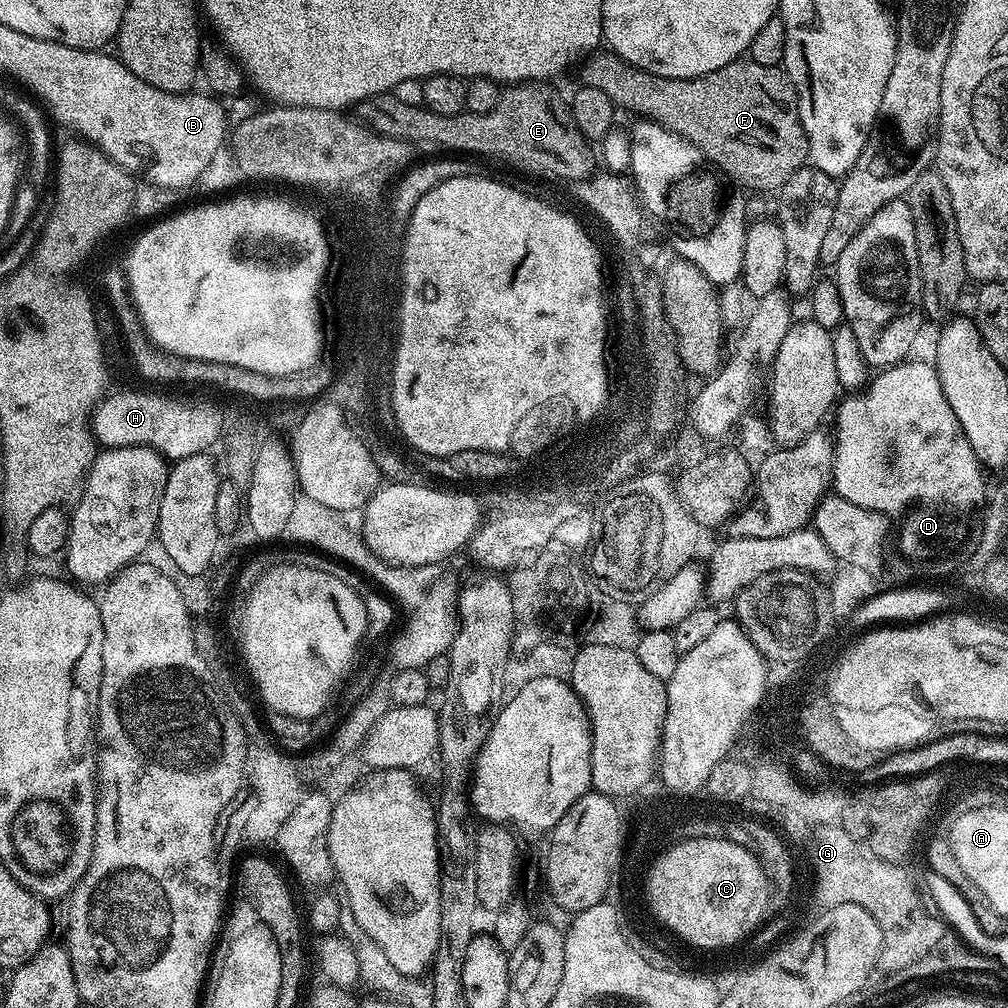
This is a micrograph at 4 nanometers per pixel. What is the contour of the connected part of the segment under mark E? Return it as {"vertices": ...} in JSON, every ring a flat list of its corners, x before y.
{"vertices":[[525,82,509,87,501,95,495,110,481,116,467,110,459,116,434,114,425,107,398,102,395,94,368,96,355,105,354,112,355,119,373,132,406,140,412,146,425,140,428,144,449,148,452,154,504,156,571,182,578,182,593,171,589,141,575,124,569,101,563,100,544,82]]}

